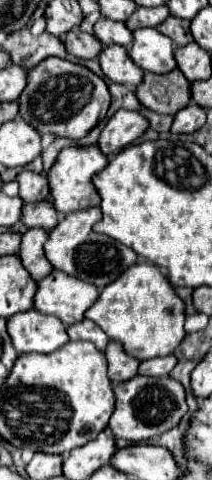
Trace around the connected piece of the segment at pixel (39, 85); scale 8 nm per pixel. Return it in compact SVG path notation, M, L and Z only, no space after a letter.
M46 58L30 70L28 84L18 102L20 116L40 134L50 132L54 136L78 140L106 118L110 108L110 92L106 82L86 66L62 58Z

